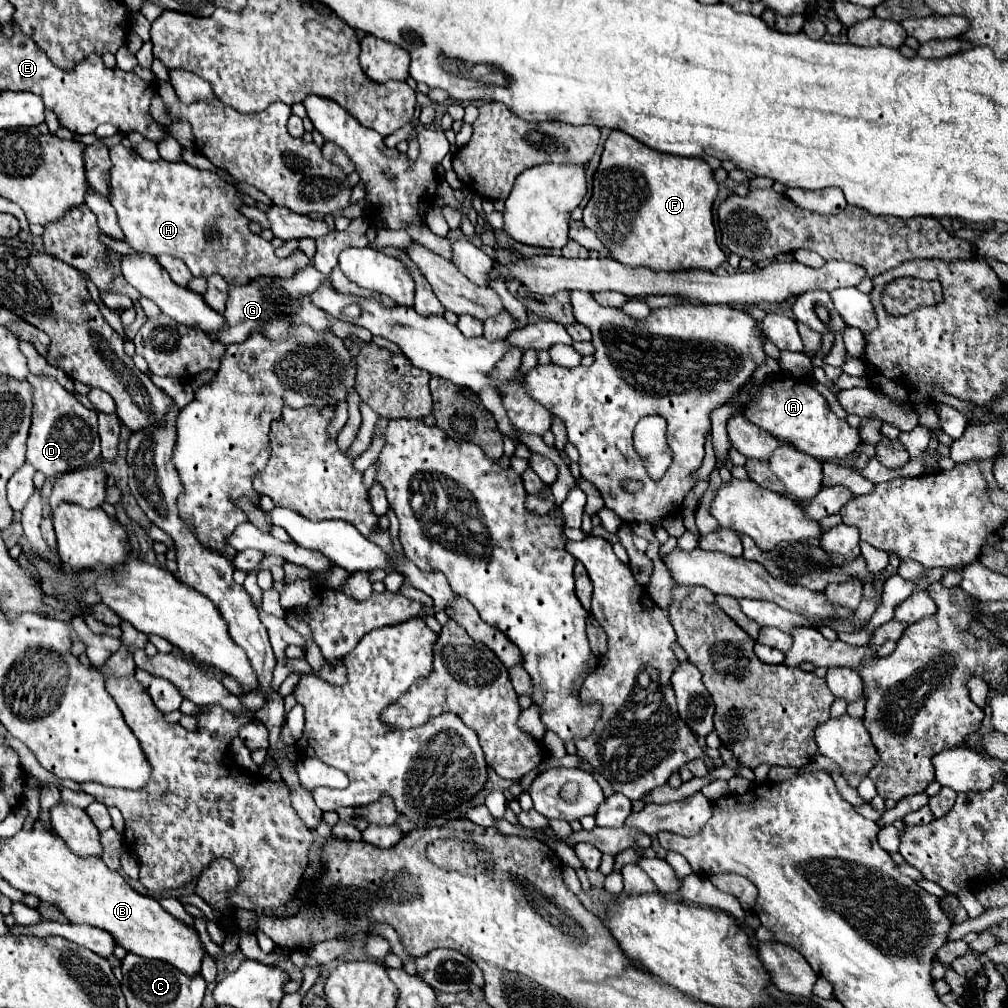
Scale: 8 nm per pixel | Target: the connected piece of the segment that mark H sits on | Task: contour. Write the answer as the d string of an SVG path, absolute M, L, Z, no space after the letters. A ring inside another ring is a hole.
M115 145L109 149L111 155L111 205L117 211L119 225L125 233L125 241L137 249L139 253L149 253L157 256L162 254L173 255L185 261L193 277L209 277L213 273L219 273L223 277L237 277L237 285L245 285L247 281L259 277L259 275L275 275L275 277L291 277L307 263L315 263L317 269L325 275L331 273L331 269L337 265L337 257L347 247L365 247L369 245L365 231L369 229L369 223L365 219L353 219L345 233L333 231L324 237L317 239L317 255L315 259L305 257L305 253L297 251L295 255L287 259L279 259L273 253L273 247L269 241L261 239L259 235L249 231L249 219L237 211L237 205L241 205L237 197L237 189L229 183L225 183L215 171L199 171L187 163L167 163L167 161L145 161L135 151L125 149L123 145Z

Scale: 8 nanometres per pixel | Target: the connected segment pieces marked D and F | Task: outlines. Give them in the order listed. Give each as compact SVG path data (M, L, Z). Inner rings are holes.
M27 377L35 389L33 421L27 439L27 461L47 477L59 477L101 457L97 411L83 407L55 377Z
M611 131L601 153L599 169L595 173L593 197L583 209L583 223L585 227L593 229L597 237L601 237L613 259L629 267L643 265L655 271L703 267L715 271L725 261L723 251L717 245L717 233L713 227L713 203L717 195L719 185L713 177L713 169L703 159L659 153L623 131Z

